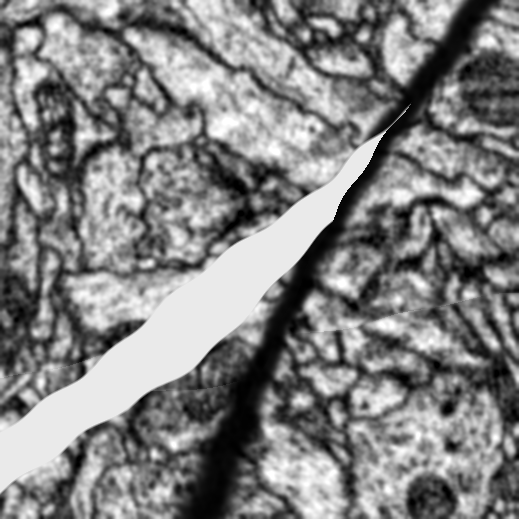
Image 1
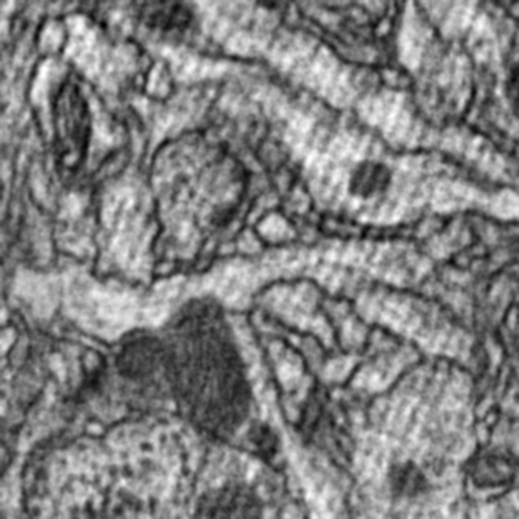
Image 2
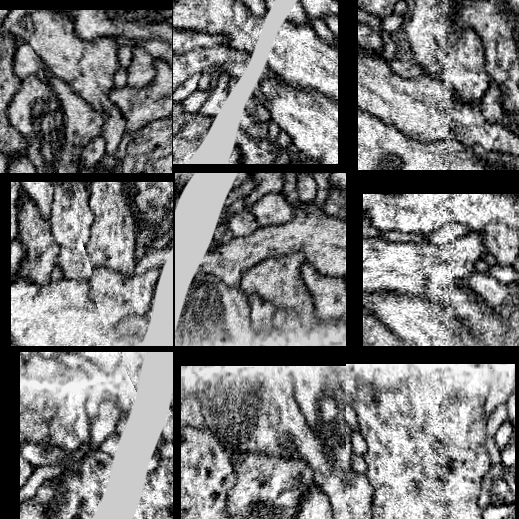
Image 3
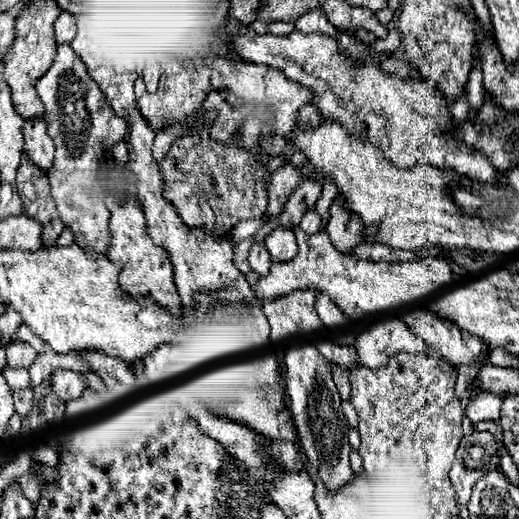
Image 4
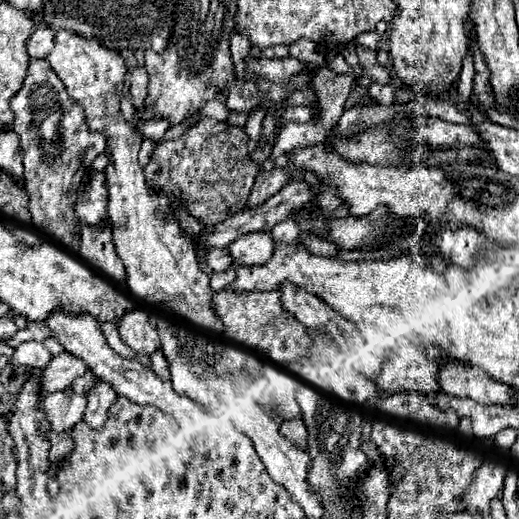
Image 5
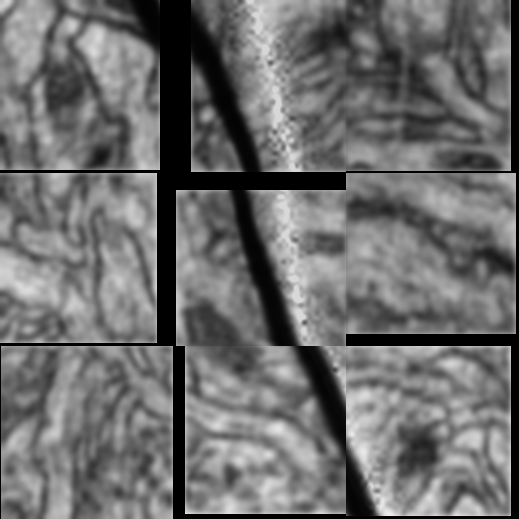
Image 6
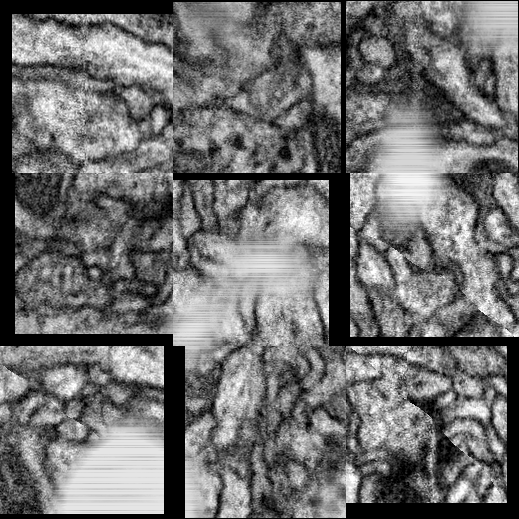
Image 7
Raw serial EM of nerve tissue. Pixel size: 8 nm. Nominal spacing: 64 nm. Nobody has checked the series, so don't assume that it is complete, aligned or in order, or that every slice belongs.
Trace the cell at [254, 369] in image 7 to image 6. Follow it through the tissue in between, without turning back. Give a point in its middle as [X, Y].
[65, 408]

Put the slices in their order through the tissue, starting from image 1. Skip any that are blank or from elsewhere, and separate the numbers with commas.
1, 2, 3, 4, 5, 6, 7

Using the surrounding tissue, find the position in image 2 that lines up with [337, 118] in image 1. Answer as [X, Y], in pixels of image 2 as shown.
[342, 105]

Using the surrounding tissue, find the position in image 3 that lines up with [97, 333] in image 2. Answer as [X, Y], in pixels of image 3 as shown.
[98, 356]

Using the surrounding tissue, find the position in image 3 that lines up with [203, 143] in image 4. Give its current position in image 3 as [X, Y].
[177, 105]

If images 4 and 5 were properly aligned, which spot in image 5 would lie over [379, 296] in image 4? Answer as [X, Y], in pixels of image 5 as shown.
[359, 291]

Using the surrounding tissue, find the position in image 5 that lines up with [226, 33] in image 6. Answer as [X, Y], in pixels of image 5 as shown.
[226, 16]

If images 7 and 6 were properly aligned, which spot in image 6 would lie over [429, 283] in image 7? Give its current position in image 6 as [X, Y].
[65, 117]

